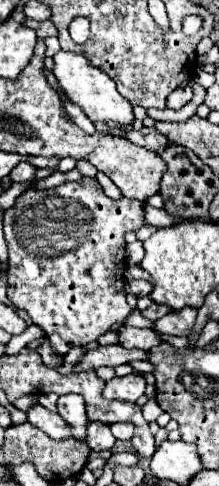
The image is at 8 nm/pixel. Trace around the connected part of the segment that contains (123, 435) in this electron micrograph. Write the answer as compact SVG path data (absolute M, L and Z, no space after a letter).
M115 422L115 424L111 424L109 428L111 428L111 432L113 432L113 436L115 436L117 440L131 440L131 436L133 436L133 424Z

